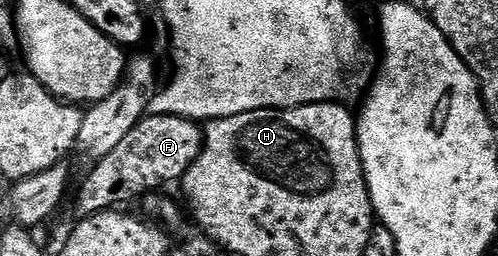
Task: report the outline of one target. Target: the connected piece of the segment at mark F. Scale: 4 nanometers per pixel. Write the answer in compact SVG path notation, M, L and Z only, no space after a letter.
M149 114L141 119L123 141L107 156L92 163L93 171L81 182L77 190L78 219L117 210L124 202L160 191L168 182L180 183L187 168L195 164L201 151L203 130L192 118L180 118L170 114Z

